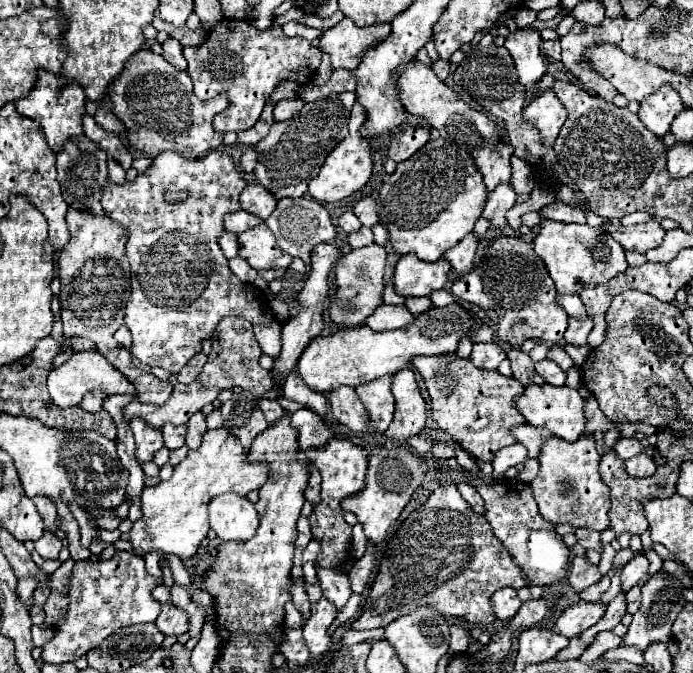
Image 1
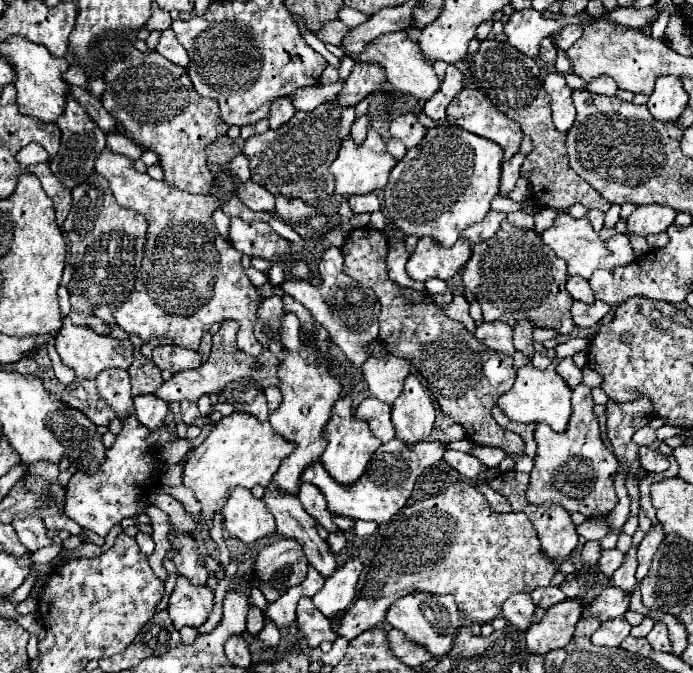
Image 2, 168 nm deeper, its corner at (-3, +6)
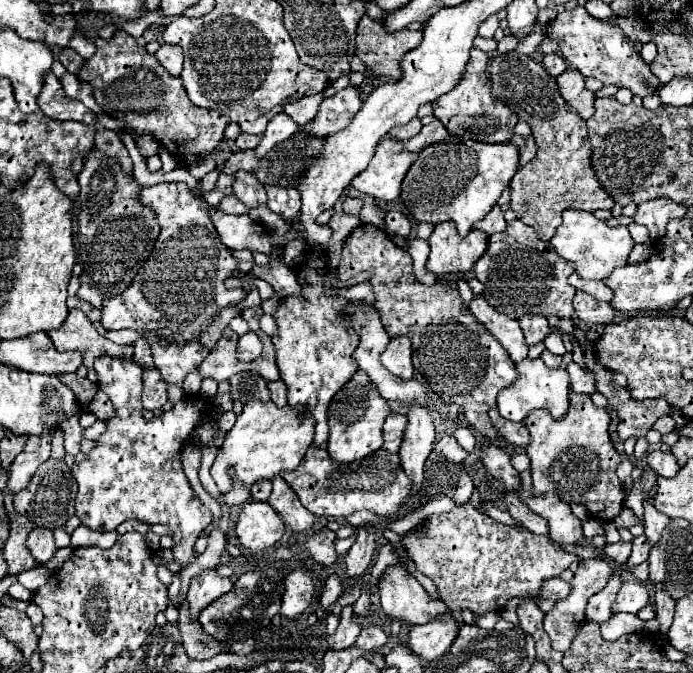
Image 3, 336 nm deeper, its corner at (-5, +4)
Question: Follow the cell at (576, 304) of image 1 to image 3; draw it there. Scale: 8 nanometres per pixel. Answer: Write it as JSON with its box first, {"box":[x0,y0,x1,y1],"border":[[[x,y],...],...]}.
{"box":[568,273,612,301],"border":[[[572,273],[568,277],[568,283],[572,287],[576,287],[578,291],[584,291],[584,293],[592,295],[596,301],[610,301],[612,299],[612,291],[602,281],[588,281],[588,279],[582,279],[580,275]]]}

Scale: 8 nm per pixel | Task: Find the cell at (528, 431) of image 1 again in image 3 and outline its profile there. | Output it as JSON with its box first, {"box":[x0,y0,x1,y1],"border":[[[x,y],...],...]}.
{"box":[488,407,530,449],"border":[[[492,407],[492,409],[488,411],[488,415],[490,415],[490,419],[492,419],[492,425],[498,429],[498,433],[500,433],[506,441],[510,441],[512,445],[522,447],[522,449],[526,449],[526,447],[530,445],[530,435],[528,435],[524,423],[504,421],[504,419],[498,415],[498,409],[496,409],[496,407]]]}

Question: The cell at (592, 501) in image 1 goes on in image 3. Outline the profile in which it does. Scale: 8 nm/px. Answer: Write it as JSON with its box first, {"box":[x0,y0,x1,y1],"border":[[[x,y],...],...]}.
{"box":[524,393,626,521],"border":[[[570,393],[570,409],[558,421],[550,419],[546,411],[532,411],[524,421],[532,437],[526,449],[532,463],[532,493],[554,493],[564,503],[584,505],[590,517],[598,521],[612,521],[622,511],[626,495],[616,477],[616,467],[622,459],[610,443],[608,423],[608,411],[594,407],[590,395]]]}

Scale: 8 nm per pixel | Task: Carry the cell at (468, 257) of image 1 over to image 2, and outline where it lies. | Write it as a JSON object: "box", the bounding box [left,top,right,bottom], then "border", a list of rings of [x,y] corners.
{"box":[464,211,506,245],"border":[[[490,211],[480,223],[474,223],[470,225],[468,229],[464,229],[464,239],[468,239],[472,245],[480,243],[480,241],[486,241],[490,237],[496,235],[496,231],[500,229],[500,223],[506,219],[504,213],[496,213],[496,211]]]}

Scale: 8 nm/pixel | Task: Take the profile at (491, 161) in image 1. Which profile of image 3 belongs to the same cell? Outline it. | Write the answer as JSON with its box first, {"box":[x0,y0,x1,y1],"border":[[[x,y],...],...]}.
{"box":[434,47,518,143],"border":[[[472,47],[470,61],[466,63],[466,71],[462,75],[462,81],[448,93],[444,93],[434,103],[434,115],[444,123],[444,127],[458,137],[470,137],[484,143],[508,143],[514,135],[514,125],[518,123],[518,117],[514,111],[506,109],[504,103],[498,103],[490,95],[490,79],[488,79],[488,59],[490,55],[484,51],[478,51]]]}

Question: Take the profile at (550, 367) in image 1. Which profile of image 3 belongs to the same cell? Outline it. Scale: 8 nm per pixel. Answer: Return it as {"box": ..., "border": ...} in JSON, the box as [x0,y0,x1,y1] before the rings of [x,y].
{"box":[566,361,596,395],"border":[[[574,361],[568,363],[566,371],[568,371],[568,375],[570,375],[570,389],[572,389],[574,393],[588,393],[588,395],[592,395],[592,393],[596,391],[594,379],[592,379],[578,363],[574,363]]]}

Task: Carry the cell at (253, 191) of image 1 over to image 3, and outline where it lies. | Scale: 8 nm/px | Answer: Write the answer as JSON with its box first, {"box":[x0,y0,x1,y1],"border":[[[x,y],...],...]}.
{"box":[234,171,266,207],"border":[[[238,171],[236,181],[234,181],[234,195],[246,205],[246,207],[260,207],[266,205],[266,187],[256,179],[256,175]]]}

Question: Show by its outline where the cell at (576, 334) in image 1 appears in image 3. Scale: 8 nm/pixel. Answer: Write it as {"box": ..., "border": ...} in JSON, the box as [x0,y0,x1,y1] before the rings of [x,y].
{"box":[574,291,616,325],"border":[[[578,291],[574,297],[574,311],[580,321],[586,325],[608,325],[614,321],[616,311],[610,307],[610,303],[600,303],[596,299],[590,299],[590,295]]]}

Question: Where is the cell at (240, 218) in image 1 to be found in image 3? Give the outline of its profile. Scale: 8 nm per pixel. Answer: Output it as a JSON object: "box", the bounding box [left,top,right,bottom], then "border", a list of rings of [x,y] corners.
{"box":[218,195,250,215],"border":[[[230,195],[230,197],[222,199],[222,203],[220,203],[218,207],[220,207],[220,211],[230,213],[230,215],[244,215],[244,213],[248,213],[248,211],[250,211],[250,209],[248,209],[244,203],[240,203],[234,195]]]}

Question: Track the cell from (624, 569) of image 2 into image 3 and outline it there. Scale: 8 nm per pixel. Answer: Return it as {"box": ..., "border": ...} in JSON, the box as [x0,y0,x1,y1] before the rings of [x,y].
{"box":[626,535,650,569],"border":[[[642,535],[642,537],[636,537],[636,539],[632,541],[632,555],[628,557],[626,567],[628,567],[628,569],[634,569],[636,565],[644,563],[644,561],[648,559],[648,553],[650,553],[650,545],[648,545],[646,537],[644,537],[644,535]]]}

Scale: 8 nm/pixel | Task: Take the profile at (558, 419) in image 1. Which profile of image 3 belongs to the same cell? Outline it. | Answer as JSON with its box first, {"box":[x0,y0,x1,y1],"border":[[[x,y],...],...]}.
{"box":[498,359,568,421],"border":[[[524,359],[516,363],[518,379],[498,395],[498,411],[500,417],[508,421],[524,421],[532,411],[542,409],[548,411],[554,419],[562,419],[568,411],[568,375],[562,367],[550,369],[542,359]]]}

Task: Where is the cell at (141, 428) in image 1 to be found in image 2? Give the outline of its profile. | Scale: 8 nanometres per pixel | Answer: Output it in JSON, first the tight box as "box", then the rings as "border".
{"box":[134,393,168,431],"border":[[[154,393],[136,395],[134,397],[134,407],[136,407],[136,415],[138,415],[140,423],[146,425],[150,431],[156,431],[156,429],[164,427],[164,417],[168,413],[166,401],[158,401],[158,397]]]}

